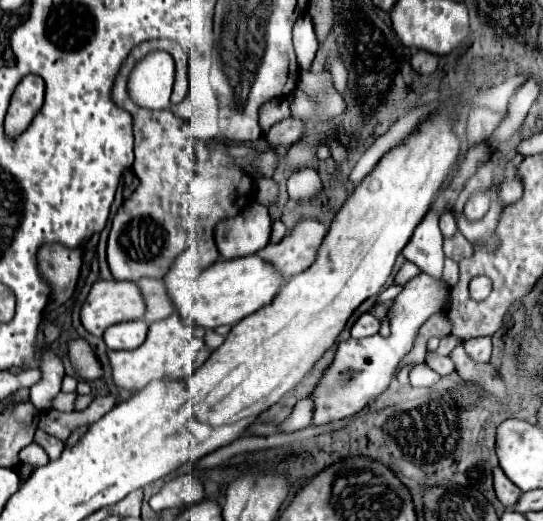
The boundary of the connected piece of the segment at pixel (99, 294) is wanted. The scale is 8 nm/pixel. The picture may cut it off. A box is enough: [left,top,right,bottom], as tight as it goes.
[80,281,146,337]

